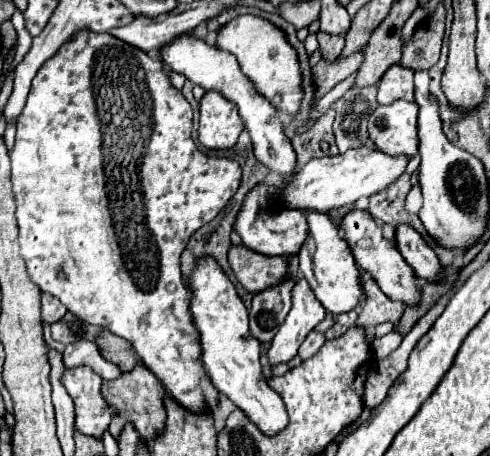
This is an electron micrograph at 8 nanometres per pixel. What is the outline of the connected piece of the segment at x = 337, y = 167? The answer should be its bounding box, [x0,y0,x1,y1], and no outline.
[282,147,410,211]

